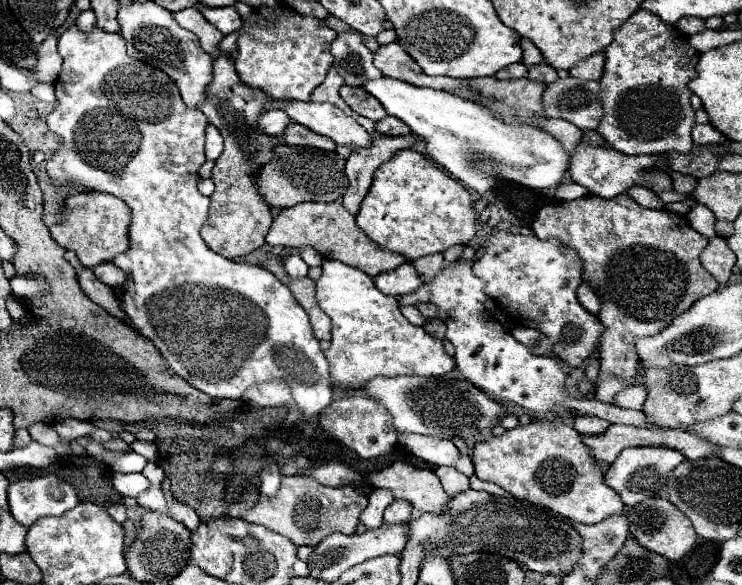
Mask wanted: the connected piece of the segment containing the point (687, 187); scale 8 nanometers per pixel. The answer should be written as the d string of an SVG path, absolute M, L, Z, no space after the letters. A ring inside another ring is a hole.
M680 173L672 174L672 181L673 190L683 194L690 194L697 184L697 180L692 176L683 175Z

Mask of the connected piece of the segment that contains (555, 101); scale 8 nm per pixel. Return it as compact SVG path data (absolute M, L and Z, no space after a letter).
M564 78L544 92L544 114L576 124L580 130L594 130L602 118L600 82Z

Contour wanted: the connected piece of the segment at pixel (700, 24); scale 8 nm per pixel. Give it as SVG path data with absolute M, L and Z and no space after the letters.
M682 18L678 24L676 24L678 30L682 30L684 34L698 34L698 32L704 32L706 30L706 24L704 20L700 18Z

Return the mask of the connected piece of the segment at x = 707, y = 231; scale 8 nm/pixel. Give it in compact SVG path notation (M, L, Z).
M696 204L696 206L690 210L688 220L690 220L692 228L694 228L696 232L700 232L702 236L706 236L706 238L714 238L714 236L716 236L716 230L714 230L716 218L714 218L714 214L712 214L704 204Z

